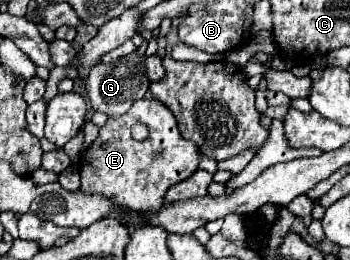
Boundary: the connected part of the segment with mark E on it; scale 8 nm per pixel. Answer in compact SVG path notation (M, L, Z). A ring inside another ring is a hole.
M144 97L134 101L128 113L120 117L110 117L108 123L99 130L96 141L86 151L80 165L80 191L90 195L100 193L112 203L128 209L156 213L164 203L166 189L190 177L198 169L198 157L198 147L180 135L170 109L166 109L160 101ZM138 121L148 125L150 131L148 139L144 141L134 141L130 135L130 127Z

